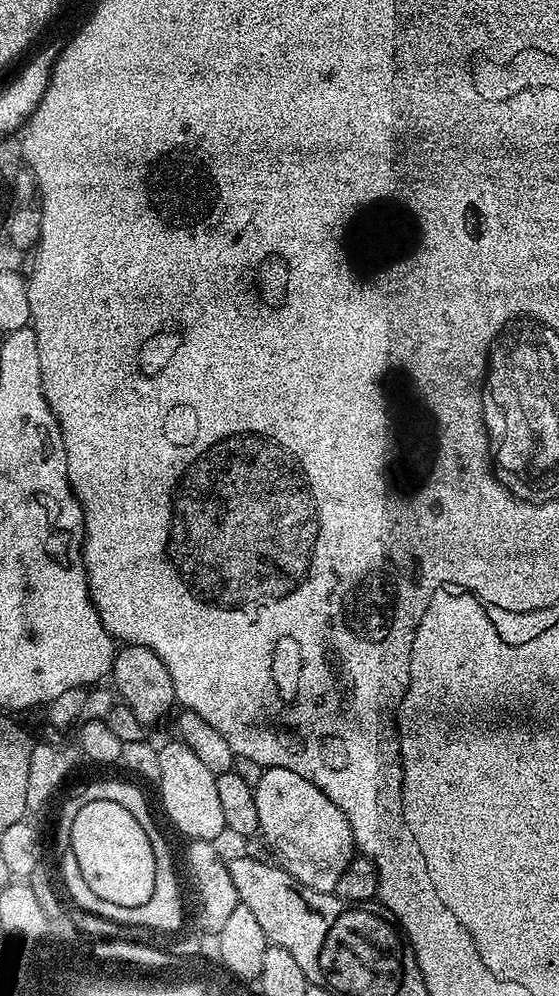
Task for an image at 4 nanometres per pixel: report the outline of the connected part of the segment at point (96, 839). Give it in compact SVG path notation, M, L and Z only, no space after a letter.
M88 804L76 819L76 856L80 856L80 868L88 876L86 884L92 884L100 896L108 896L116 904L140 904L152 892L152 852L148 852L148 840L144 840L144 832L136 824L131 814L116 808L116 804Z

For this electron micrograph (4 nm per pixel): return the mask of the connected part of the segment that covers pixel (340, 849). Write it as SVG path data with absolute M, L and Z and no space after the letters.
M266 768L255 789L259 835L264 844L281 856L283 868L298 882L319 892L335 893L342 870L350 866L358 852L346 814L314 782L302 778L302 774L294 774L294 770Z

